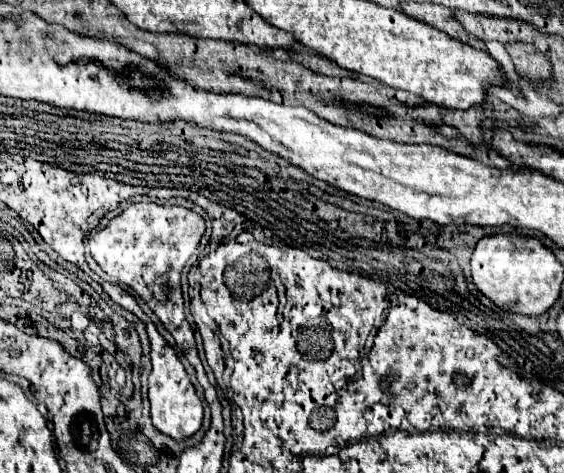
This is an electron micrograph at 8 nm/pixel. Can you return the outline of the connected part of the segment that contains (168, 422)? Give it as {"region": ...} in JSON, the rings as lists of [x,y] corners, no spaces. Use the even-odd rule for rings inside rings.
{"region":[[[107,282],[105,290],[107,290],[107,294],[111,296],[111,300],[115,304],[119,304],[127,312],[133,312],[147,326],[147,334],[149,334],[149,342],[151,342],[151,364],[153,364],[153,370],[149,374],[149,402],[151,402],[153,426],[157,430],[161,430],[163,434],[167,434],[171,438],[177,438],[177,440],[193,436],[201,428],[201,422],[203,422],[203,404],[197,398],[195,388],[189,382],[187,372],[185,372],[181,360],[177,358],[175,350],[163,340],[163,336],[157,332],[155,324],[149,320],[149,316],[145,316],[145,312],[139,308],[137,300],[131,294],[127,294],[121,286],[111,284],[111,282]],[[155,352],[167,352],[167,360],[155,360]]]}

